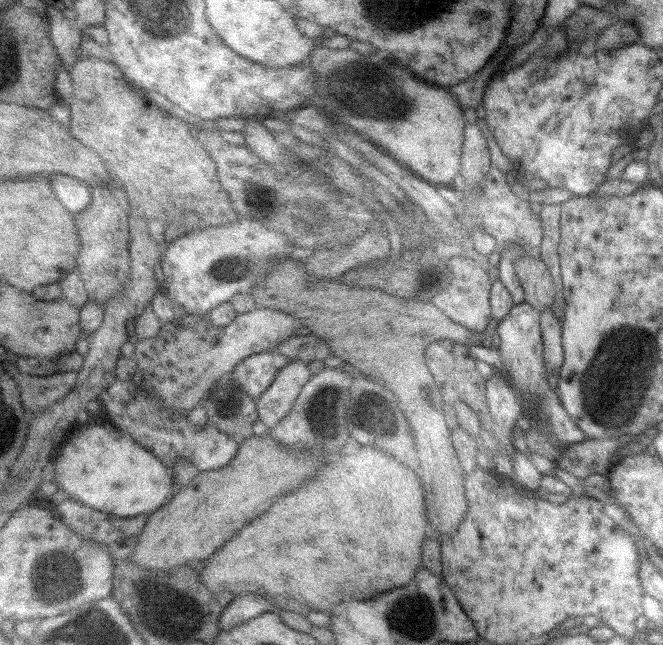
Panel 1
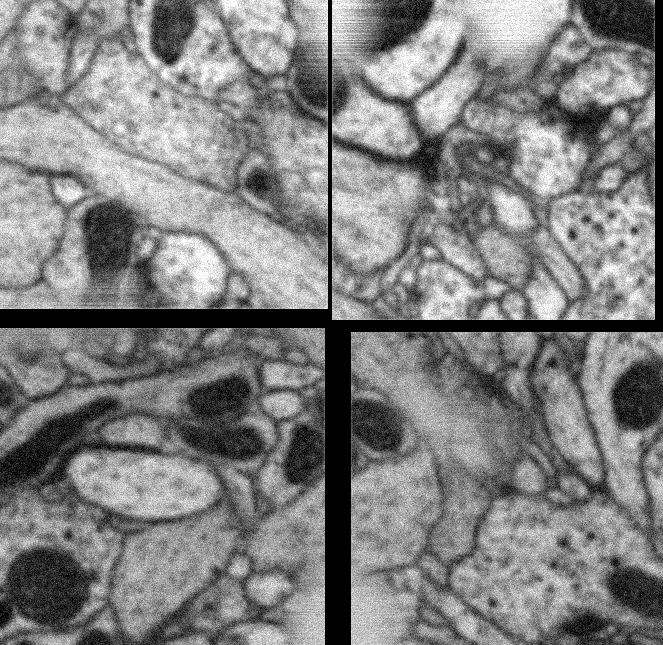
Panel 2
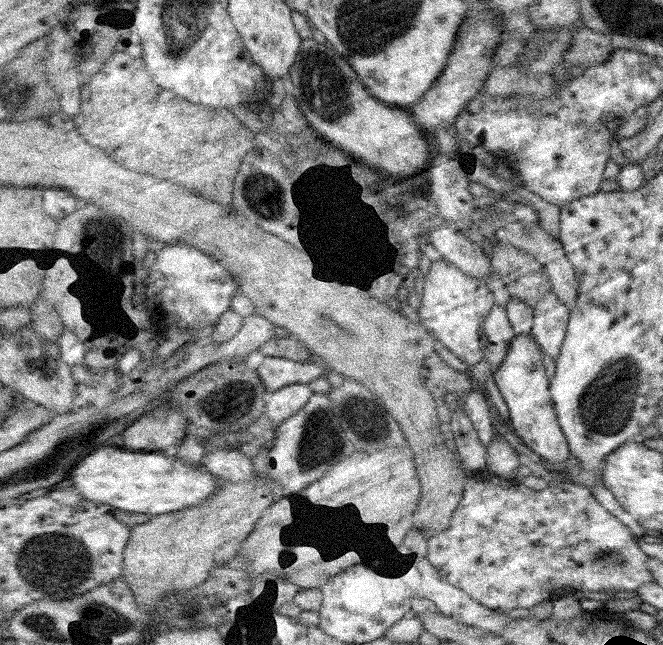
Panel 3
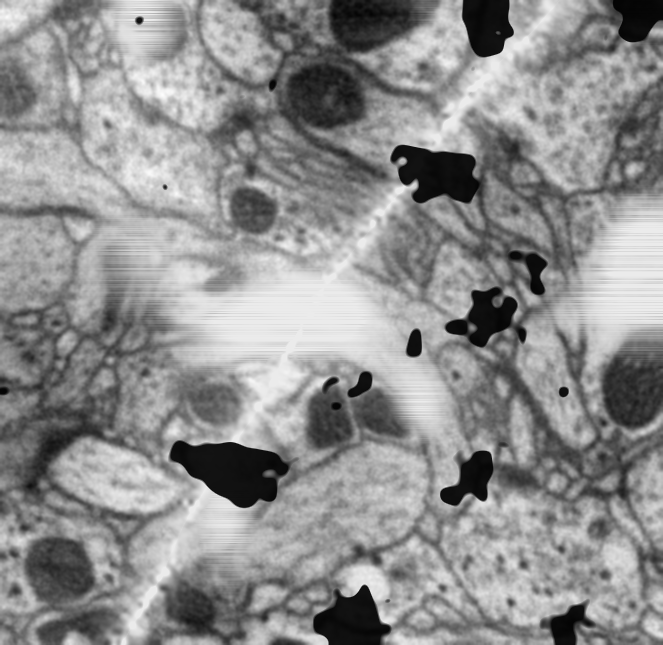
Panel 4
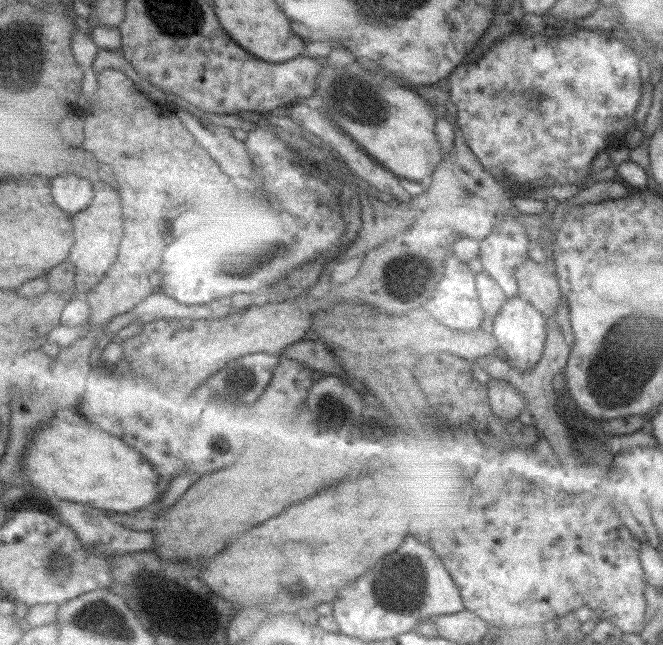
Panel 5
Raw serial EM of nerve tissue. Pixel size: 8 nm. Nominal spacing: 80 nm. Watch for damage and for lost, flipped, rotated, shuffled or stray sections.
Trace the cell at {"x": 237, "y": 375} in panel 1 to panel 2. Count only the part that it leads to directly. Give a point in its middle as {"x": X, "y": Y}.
{"x": 277, "y": 375}

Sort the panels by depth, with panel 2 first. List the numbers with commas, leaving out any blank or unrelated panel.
2, 3, 4, 1, 5

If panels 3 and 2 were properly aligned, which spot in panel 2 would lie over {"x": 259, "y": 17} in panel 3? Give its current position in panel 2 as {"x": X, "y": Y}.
{"x": 252, "y": 16}

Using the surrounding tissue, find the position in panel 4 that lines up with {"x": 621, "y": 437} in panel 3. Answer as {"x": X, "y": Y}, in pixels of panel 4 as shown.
{"x": 649, "y": 429}

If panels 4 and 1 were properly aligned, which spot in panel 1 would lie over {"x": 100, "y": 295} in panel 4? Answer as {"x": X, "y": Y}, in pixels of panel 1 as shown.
{"x": 108, "y": 272}

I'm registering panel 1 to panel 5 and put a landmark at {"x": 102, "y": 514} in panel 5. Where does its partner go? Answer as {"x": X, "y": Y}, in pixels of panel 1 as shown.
{"x": 102, "y": 518}

